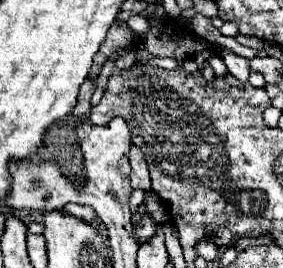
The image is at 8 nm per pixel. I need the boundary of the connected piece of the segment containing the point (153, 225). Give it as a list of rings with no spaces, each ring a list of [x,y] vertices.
[[[148,213],[142,215],[142,219],[134,225],[134,231],[136,231],[136,239],[138,243],[144,243],[144,241],[150,241],[156,231],[158,231],[158,223],[154,221],[154,217],[150,217]]]

